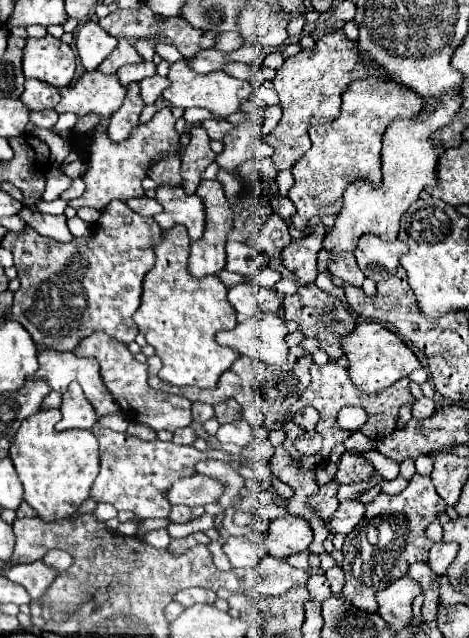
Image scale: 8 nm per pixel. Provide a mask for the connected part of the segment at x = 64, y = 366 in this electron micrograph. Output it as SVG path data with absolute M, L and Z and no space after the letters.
M50 350L50 352L40 352L38 362L40 362L40 368L34 374L34 378L44 378L50 384L51 390L63 394L68 390L70 382L78 382L82 386L86 398L96 408L98 416L118 412L118 404L114 402L112 394L104 388L104 382L100 378L100 366L98 366L98 362L94 358L78 358L74 352L54 352L54 350Z

